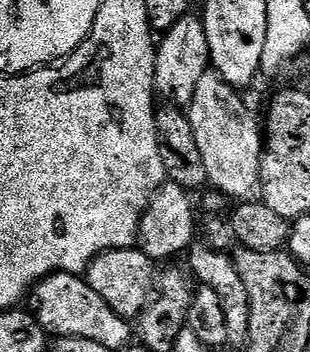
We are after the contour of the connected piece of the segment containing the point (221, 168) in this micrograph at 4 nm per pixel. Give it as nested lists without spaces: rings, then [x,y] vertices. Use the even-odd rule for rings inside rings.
[[[209,70],[201,78],[201,82],[197,82],[197,94],[191,99],[189,107],[186,109],[188,118],[191,120],[193,126],[193,138],[197,138],[197,147],[201,149],[201,158],[205,161],[205,174],[207,175],[207,184],[210,185],[216,193],[222,194],[224,197],[230,198],[230,196],[243,196],[239,198],[247,198],[251,191],[260,187],[261,181],[259,179],[259,171],[261,170],[261,162],[263,161],[263,146],[265,143],[264,133],[261,131],[261,124],[255,121],[253,113],[247,109],[247,104],[242,100],[240,93],[229,82],[222,79],[219,73],[214,70]]]

